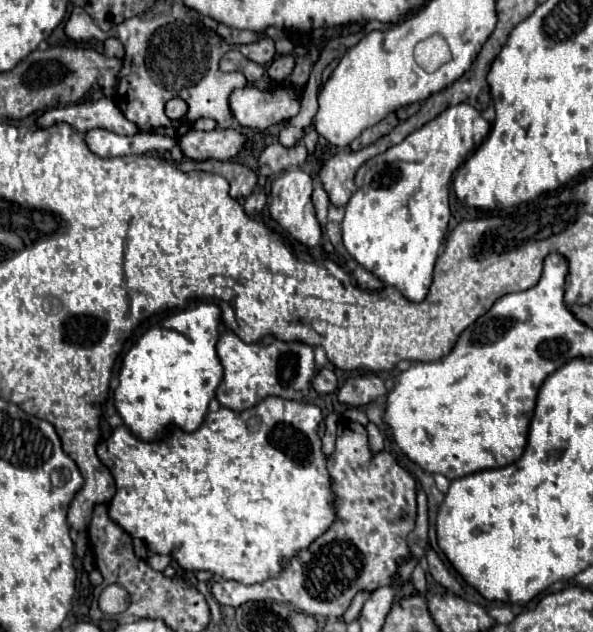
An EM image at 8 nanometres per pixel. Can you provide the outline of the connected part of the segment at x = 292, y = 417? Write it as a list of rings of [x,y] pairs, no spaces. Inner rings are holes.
[[[266,397],[256,407],[242,411],[242,417],[238,413],[234,413],[232,409],[220,407],[216,413],[206,415],[202,427],[196,433],[184,433],[180,429],[170,429],[166,439],[152,441],[152,443],[136,439],[126,425],[120,425],[114,429],[114,433],[106,441],[102,441],[98,445],[98,457],[102,459],[102,463],[106,463],[106,467],[110,467],[114,481],[118,479],[116,495],[108,507],[108,515],[126,533],[146,541],[146,545],[152,553],[170,555],[186,571],[210,571],[212,575],[218,575],[222,579],[232,579],[232,581],[238,581],[244,585],[252,585],[252,583],[266,581],[270,577],[278,577],[294,555],[298,555],[302,549],[310,547],[310,543],[314,539],[318,539],[320,535],[324,535],[330,529],[330,525],[334,523],[334,519],[338,519],[336,493],[332,489],[334,481],[328,473],[328,467],[326,467],[328,457],[324,455],[322,441],[318,437],[318,423],[320,421],[322,421],[322,411],[312,403],[288,401],[282,397]]]

